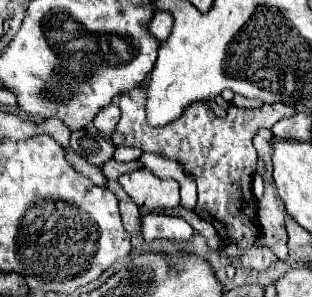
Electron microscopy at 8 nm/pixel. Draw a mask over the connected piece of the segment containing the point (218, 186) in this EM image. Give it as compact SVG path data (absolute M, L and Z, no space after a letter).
M137 86L129 92L123 92L117 98L117 104L121 108L121 120L111 134L111 140L115 146L137 146L143 152L151 152L163 158L177 160L185 174L191 174L195 184L197 184L197 194L199 202L195 206L195 212L203 218L209 220L217 236L223 244L235 244L243 252L235 258L235 262L245 270L245 272L265 272L273 264L279 262L273 250L259 246L259 240L263 236L261 226L257 222L257 200L251 192L251 180L255 174L255 164L257 164L257 150L253 148L251 140L255 132L260 128L271 129L273 124L279 122L287 116L295 114L295 106L289 104L265 104L259 110L247 110L247 108L237 108L229 106L227 116L219 118L211 110L209 102L195 102L185 112L165 124L165 126L149 126L147 116L145 116L145 96L147 86Z

